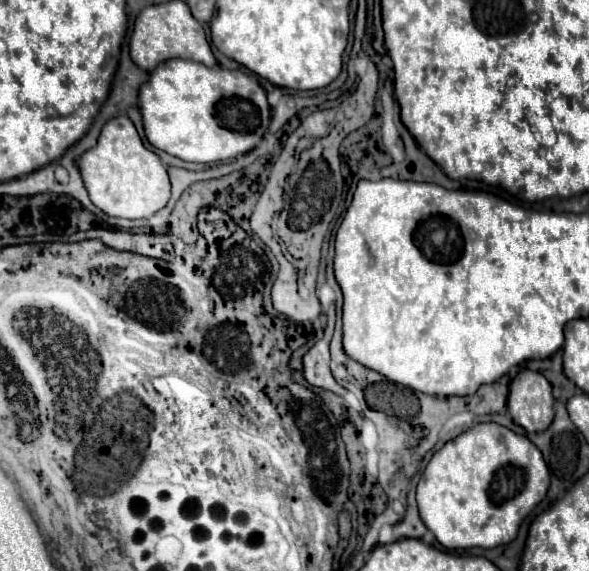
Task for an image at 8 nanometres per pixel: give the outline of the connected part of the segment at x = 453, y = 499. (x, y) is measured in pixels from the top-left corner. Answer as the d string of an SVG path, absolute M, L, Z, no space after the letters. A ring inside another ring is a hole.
M481 422L433 454L417 484L417 504L421 520L445 548L495 548L515 540L519 524L545 498L549 482L549 468L543 454L527 436L515 434L495 422Z

